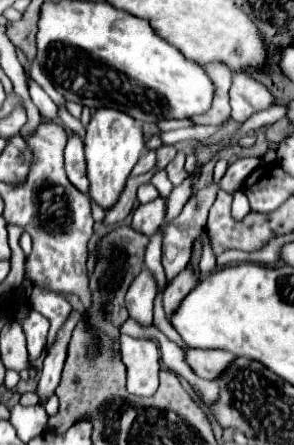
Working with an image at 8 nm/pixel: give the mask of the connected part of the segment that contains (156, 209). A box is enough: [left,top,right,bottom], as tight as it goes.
[132,197,166,237]

